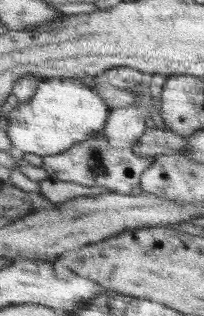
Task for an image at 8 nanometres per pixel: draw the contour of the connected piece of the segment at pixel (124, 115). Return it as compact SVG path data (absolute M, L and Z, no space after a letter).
M148 88L138 92L136 97L136 104L111 110L104 134L114 147L134 147L138 138L144 134L144 120L154 110L154 98Z

